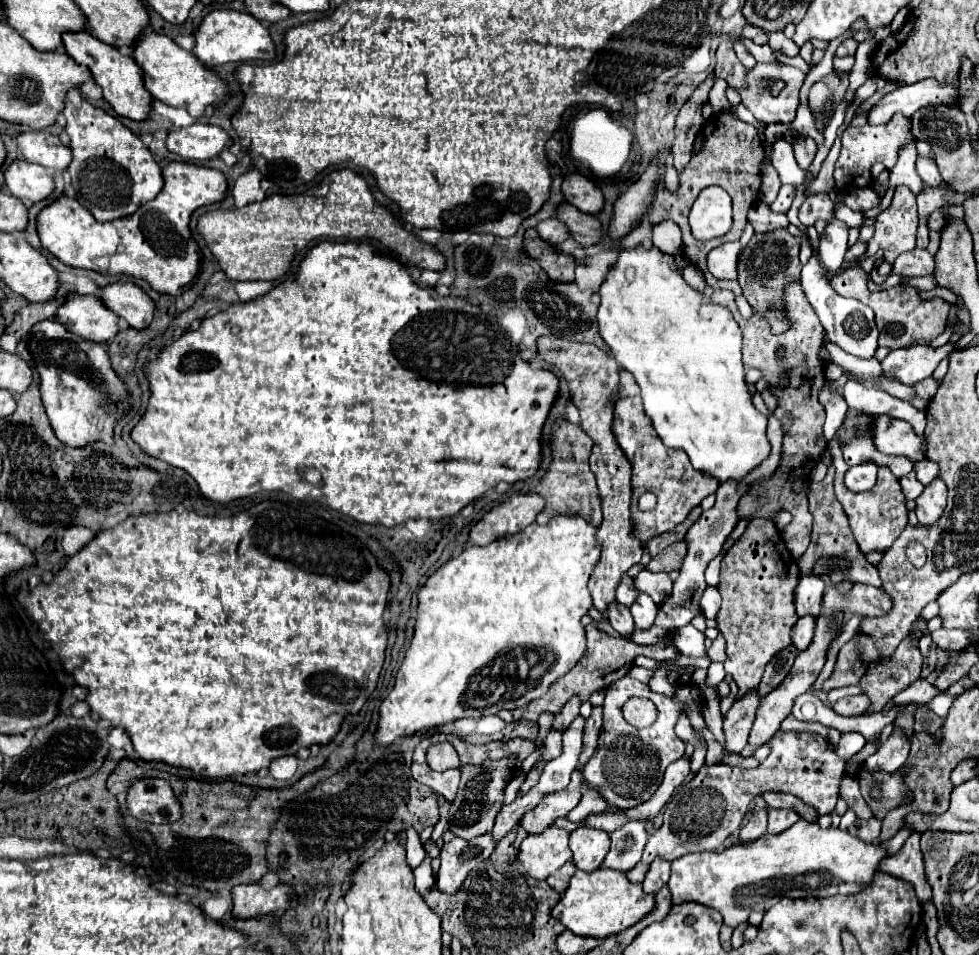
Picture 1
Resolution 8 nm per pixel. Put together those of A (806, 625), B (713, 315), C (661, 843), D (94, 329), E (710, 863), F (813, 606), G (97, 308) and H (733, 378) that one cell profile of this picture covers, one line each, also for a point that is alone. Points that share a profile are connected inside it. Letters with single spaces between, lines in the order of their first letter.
A
B H
C
D G
E
F

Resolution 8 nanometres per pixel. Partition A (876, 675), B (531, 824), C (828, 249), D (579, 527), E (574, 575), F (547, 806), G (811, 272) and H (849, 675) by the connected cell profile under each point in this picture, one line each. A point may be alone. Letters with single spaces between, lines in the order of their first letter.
A
B F
C
D E
G
H

